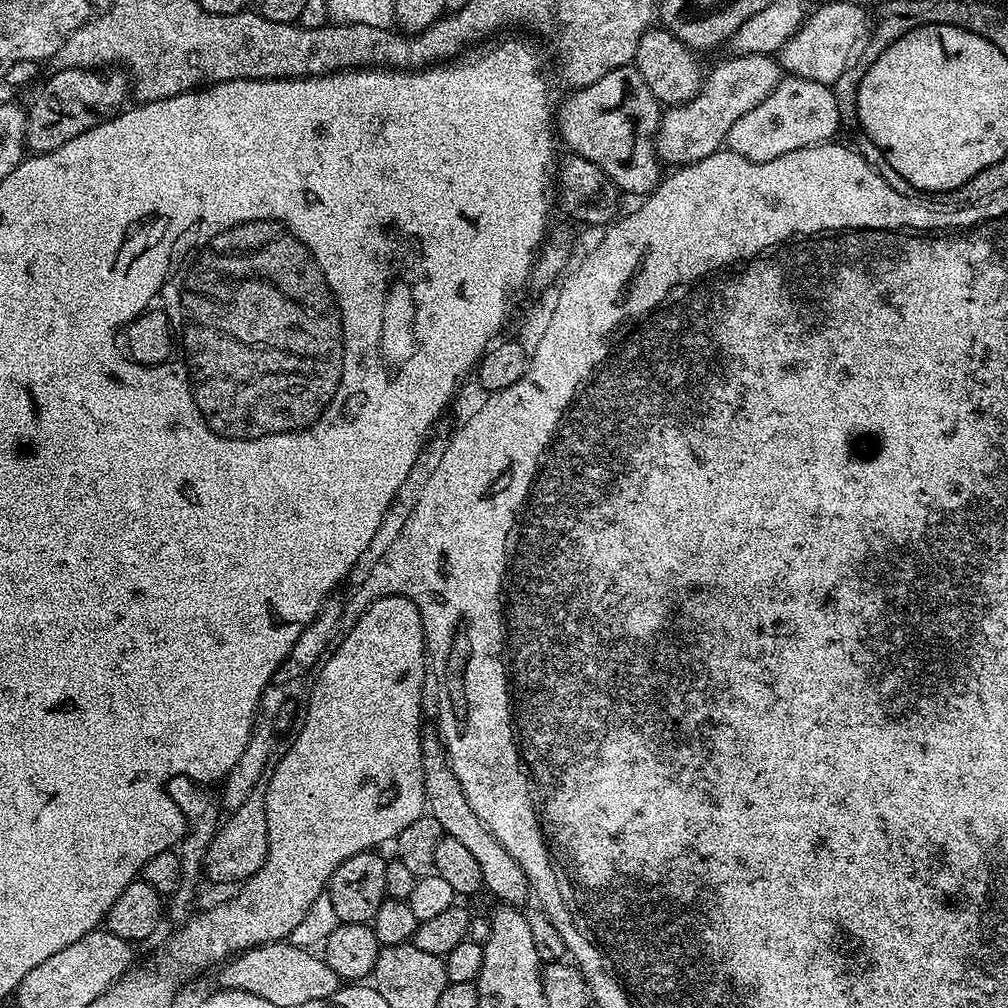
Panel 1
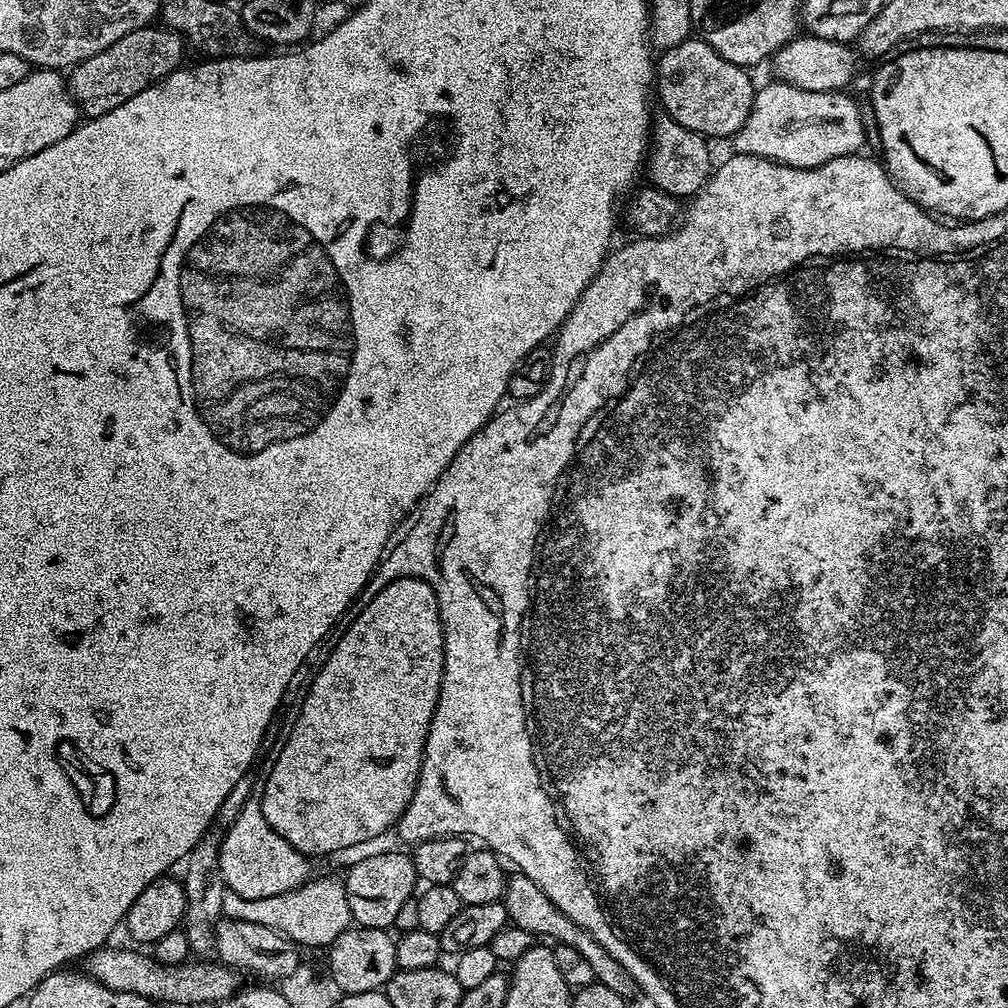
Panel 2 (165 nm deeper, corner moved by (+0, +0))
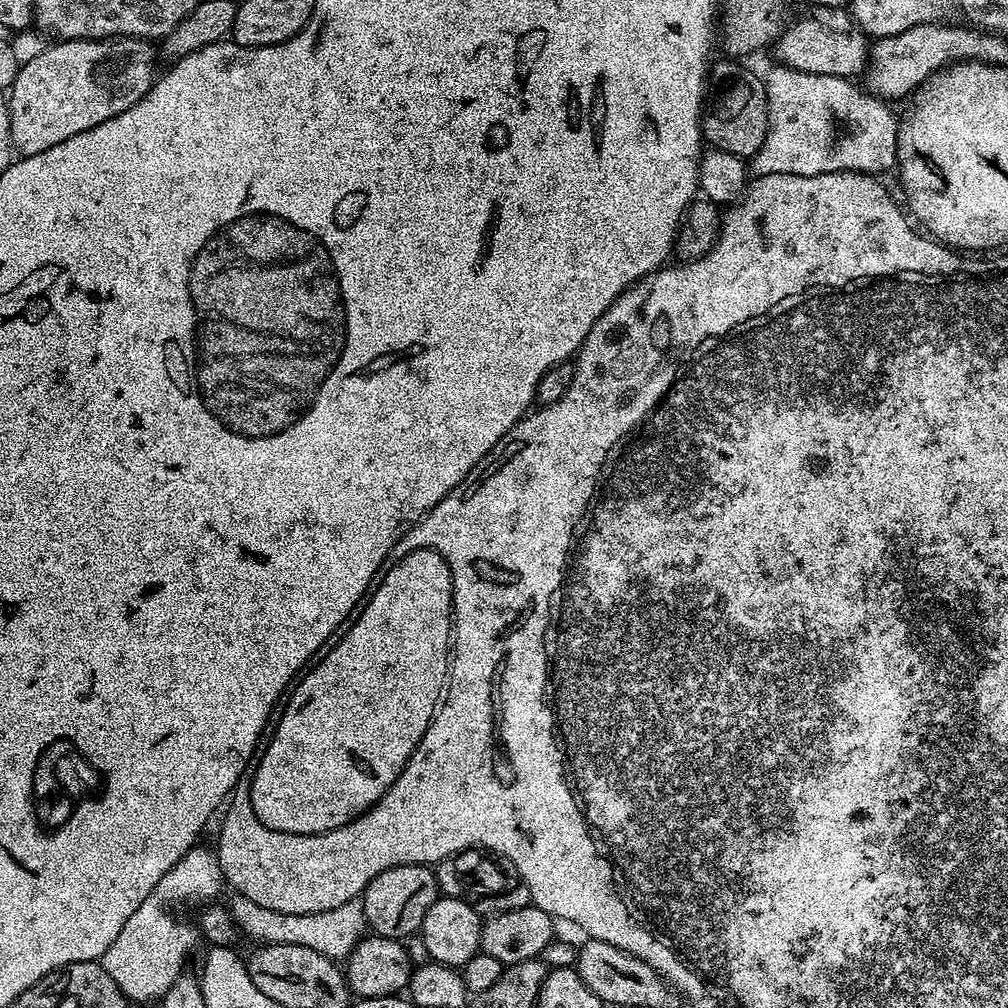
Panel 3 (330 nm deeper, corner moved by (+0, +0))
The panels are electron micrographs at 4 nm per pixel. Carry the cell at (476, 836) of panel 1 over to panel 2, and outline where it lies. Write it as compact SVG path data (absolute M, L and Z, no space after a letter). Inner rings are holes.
M519 874L513 876L513 880L511 877L505 883L502 897L511 924L526 930L533 938L543 938L545 941L552 940L548 942L574 946L574 950L578 950L578 954L582 954L582 958L586 958L590 970L594 970L595 983L610 986L610 990L614 990L614 994L625 998L637 995L638 989L634 978L630 978L630 974L626 974L626 966L622 966L622 962L618 962L618 958L614 958L614 954L610 954L606 950L606 946L602 946L602 942L598 942L586 930L582 930L582 926L578 926L570 918L566 918L566 914L562 914L562 910L558 910L558 906L554 906L554 902L550 902L550 898L546 898L543 890L530 878Z

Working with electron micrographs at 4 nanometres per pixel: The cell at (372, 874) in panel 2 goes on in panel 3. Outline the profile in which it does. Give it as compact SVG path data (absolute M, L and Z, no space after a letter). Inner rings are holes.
M407 864L382 870L378 878L368 883L362 897L369 929L377 936L401 942L419 933L426 910L434 906L437 898L436 873L426 864Z

